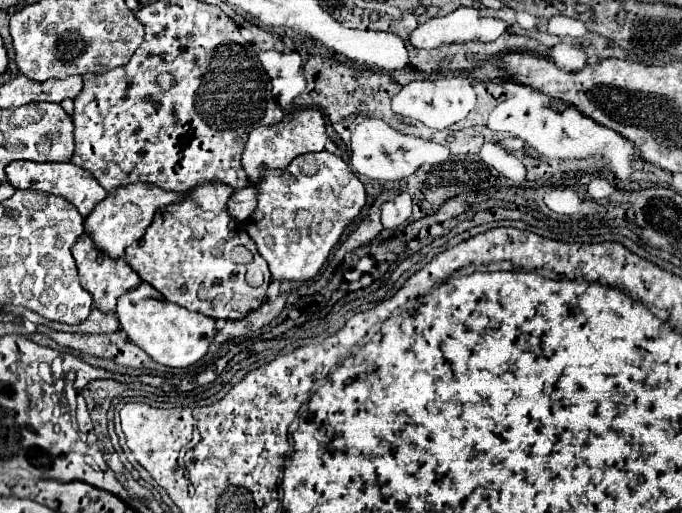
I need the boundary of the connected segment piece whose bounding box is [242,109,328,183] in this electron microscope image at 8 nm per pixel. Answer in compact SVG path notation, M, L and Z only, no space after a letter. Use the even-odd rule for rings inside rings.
M300 109L284 115L280 123L260 125L258 129L252 129L246 141L246 147L242 151L242 167L250 183L260 183L262 181L260 169L286 169L286 165L290 165L290 161L296 159L298 155L304 155L310 151L322 151L326 141L328 141L328 135L326 135L324 115L316 109Z

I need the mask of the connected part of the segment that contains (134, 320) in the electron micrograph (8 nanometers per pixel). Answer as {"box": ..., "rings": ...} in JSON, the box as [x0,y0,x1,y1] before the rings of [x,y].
{"box":[116,283,214,367],"rings":[[[140,283],[138,287],[122,293],[116,305],[116,317],[128,339],[146,351],[156,363],[168,367],[188,367],[206,355],[214,335],[214,319],[202,313],[192,313],[176,303],[166,301],[154,287]]]}

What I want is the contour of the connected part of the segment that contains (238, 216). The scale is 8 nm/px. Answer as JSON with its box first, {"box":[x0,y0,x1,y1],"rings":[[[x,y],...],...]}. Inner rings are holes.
{"box":[228,185,258,221],"rings":[[[248,185],[244,189],[238,189],[230,201],[228,201],[228,211],[230,215],[236,219],[236,221],[246,221],[254,209],[256,209],[256,199],[258,193],[256,193],[256,187],[254,185]]]}

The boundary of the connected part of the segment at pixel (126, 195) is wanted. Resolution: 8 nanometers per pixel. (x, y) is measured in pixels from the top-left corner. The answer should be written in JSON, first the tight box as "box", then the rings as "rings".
{"box":[86,183,182,259],"rings":[[[132,183],[132,185],[122,185],[106,195],[104,201],[96,205],[96,209],[86,217],[86,231],[94,239],[96,247],[102,249],[106,255],[112,259],[122,257],[128,245],[132,245],[136,239],[146,233],[146,227],[150,225],[154,213],[160,207],[166,207],[170,203],[180,201],[182,193],[174,191],[164,191],[158,185],[148,185],[148,183]]]}

